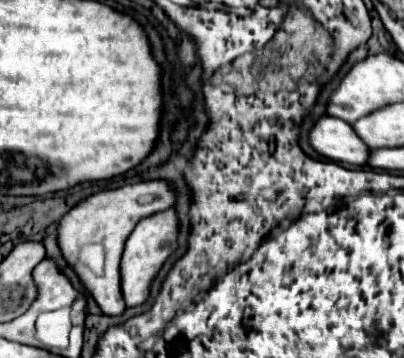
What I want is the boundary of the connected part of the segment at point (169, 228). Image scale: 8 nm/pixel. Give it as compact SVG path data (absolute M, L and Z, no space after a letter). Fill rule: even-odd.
M173 208L151 214L135 226L135 230L131 232L125 244L125 252L121 260L121 288L123 288L123 298L127 302L127 308L137 308L145 304L153 278L157 276L165 260L177 250L177 238L179 238L179 216L177 210Z

